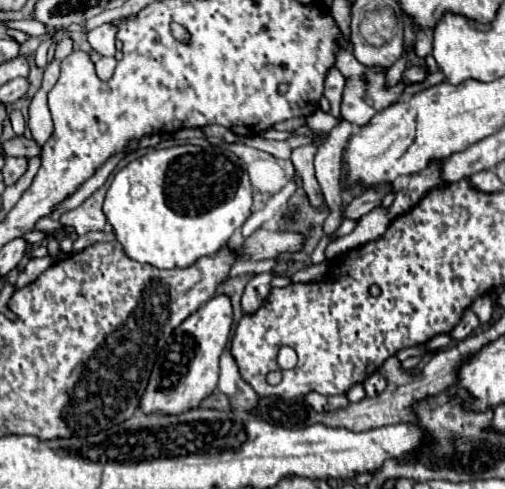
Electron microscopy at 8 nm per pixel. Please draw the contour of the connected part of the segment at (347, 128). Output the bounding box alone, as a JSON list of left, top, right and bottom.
[315,120,353,234]

